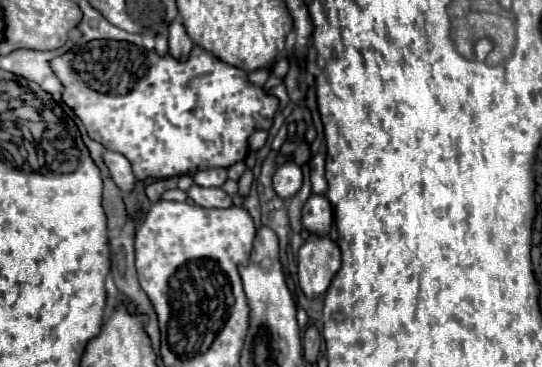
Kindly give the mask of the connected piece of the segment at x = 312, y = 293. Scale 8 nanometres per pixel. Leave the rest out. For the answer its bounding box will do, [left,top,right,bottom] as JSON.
[299,235,341,299]

